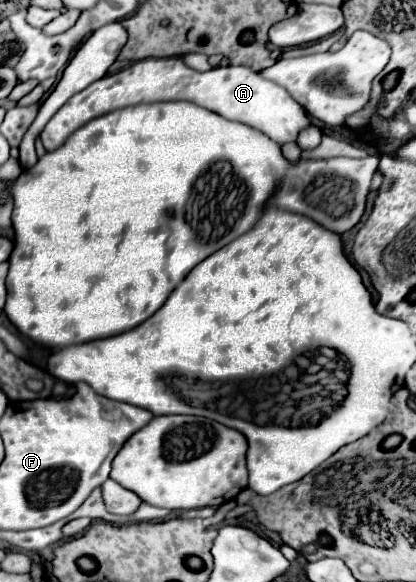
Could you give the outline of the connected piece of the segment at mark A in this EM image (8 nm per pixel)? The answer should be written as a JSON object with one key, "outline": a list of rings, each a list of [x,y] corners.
{"outline":[[[181,57],[165,59],[141,59],[133,65],[121,69],[115,75],[105,75],[97,83],[91,83],[85,91],[73,95],[45,125],[41,131],[41,141],[47,151],[55,151],[65,143],[65,139],[89,123],[95,117],[101,117],[109,111],[123,109],[139,103],[155,101],[193,101],[199,107],[205,107],[213,113],[221,113],[225,119],[239,121],[257,131],[263,131],[269,139],[279,145],[291,143],[297,139],[299,131],[311,125],[305,109],[277,83],[263,79],[259,73],[249,67],[215,67],[211,71],[195,71],[183,63]]]}

